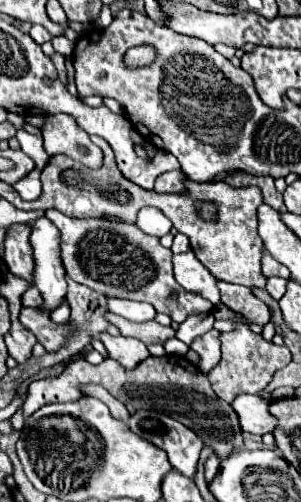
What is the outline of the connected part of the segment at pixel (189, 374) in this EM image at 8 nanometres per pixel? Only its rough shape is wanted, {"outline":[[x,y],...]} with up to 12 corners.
{"outline":[[178,355],[136,369],[72,361],[36,379],[22,405],[84,397],[98,383],[132,409],[178,419],[224,459],[242,447],[238,415]]}

